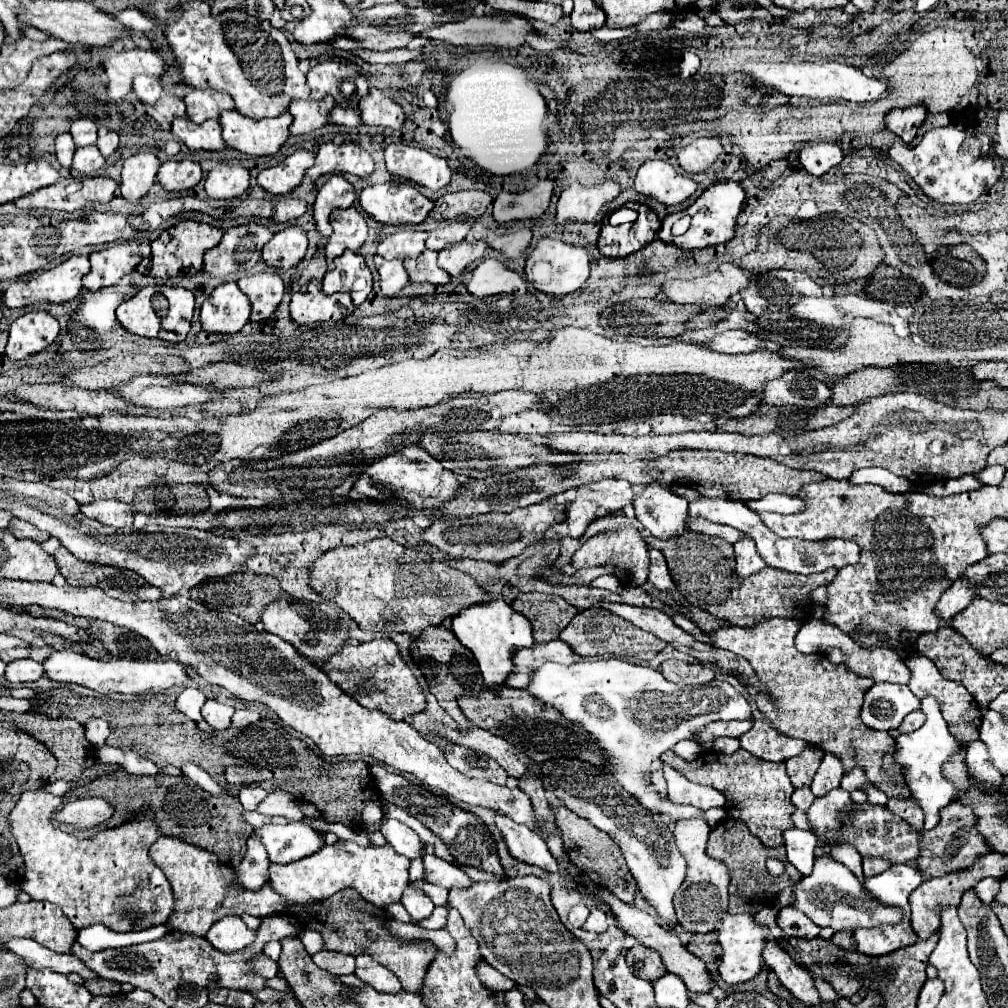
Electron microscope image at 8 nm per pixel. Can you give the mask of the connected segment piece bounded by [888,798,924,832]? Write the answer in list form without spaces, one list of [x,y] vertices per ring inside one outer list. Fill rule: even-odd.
[[[890,798],[888,800],[888,810],[894,812],[896,816],[900,816],[906,824],[910,824],[916,832],[922,830],[922,824],[924,824],[924,812],[918,808],[916,800],[908,798],[908,800],[894,800]]]

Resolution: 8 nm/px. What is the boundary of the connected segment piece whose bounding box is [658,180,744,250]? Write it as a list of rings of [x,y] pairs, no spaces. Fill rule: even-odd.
[[[728,180],[728,182],[718,182],[714,186],[710,186],[692,206],[688,206],[682,212],[676,214],[668,214],[662,220],[662,228],[658,232],[658,238],[664,244],[672,244],[678,246],[682,250],[698,250],[698,248],[708,248],[708,246],[718,246],[718,244],[726,244],[734,238],[734,228],[736,228],[736,218],[742,210],[742,200],[744,200],[744,190],[740,184]],[[682,216],[690,216],[692,224],[688,228],[686,234],[682,236],[674,236],[672,234],[672,224],[678,222]]]

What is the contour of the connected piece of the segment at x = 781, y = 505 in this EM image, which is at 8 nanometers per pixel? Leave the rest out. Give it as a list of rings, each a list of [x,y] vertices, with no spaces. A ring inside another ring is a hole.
[[[768,494],[762,500],[751,500],[745,504],[756,512],[780,512],[780,514],[796,514],[802,512],[804,508],[804,500],[796,496],[784,496],[784,494]]]

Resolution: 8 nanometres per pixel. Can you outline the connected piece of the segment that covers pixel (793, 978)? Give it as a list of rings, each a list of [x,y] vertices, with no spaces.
[[[766,940],[764,950],[762,950],[762,958],[764,962],[776,972],[778,980],[804,1004],[812,1006],[820,1002],[818,990],[814,988],[814,982],[810,978],[810,974],[800,968],[790,956],[788,952],[778,944],[778,942],[770,942]]]

